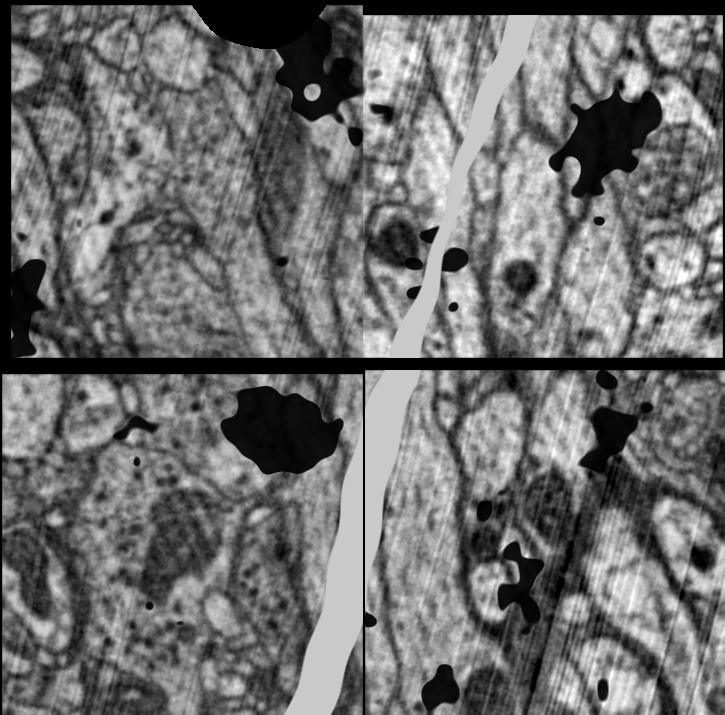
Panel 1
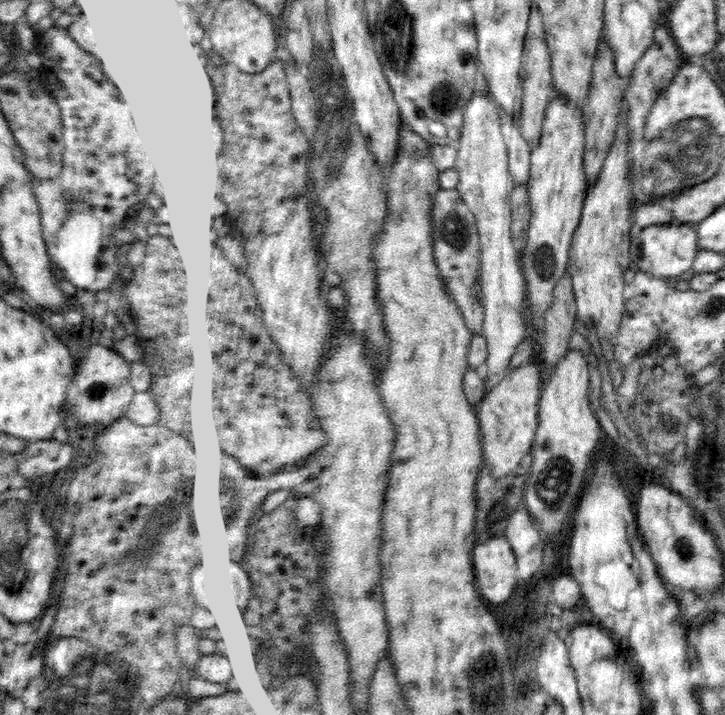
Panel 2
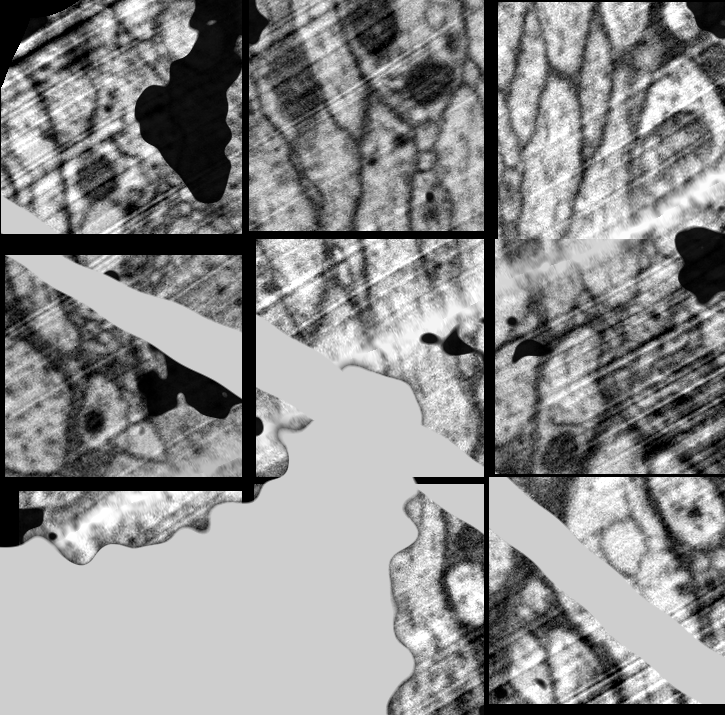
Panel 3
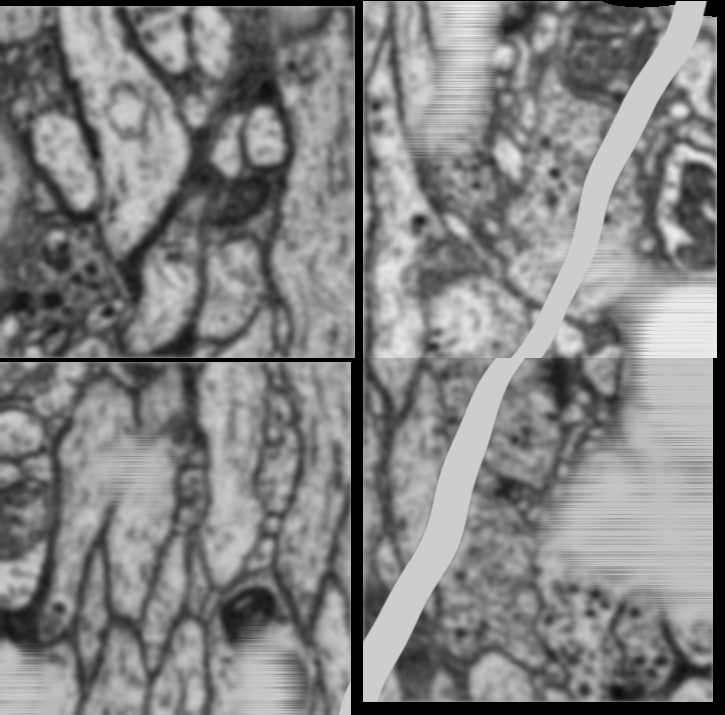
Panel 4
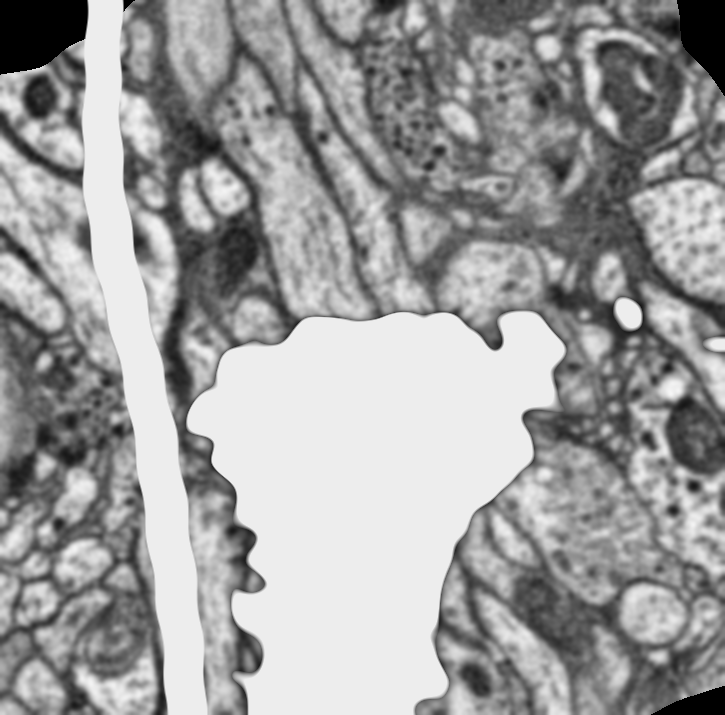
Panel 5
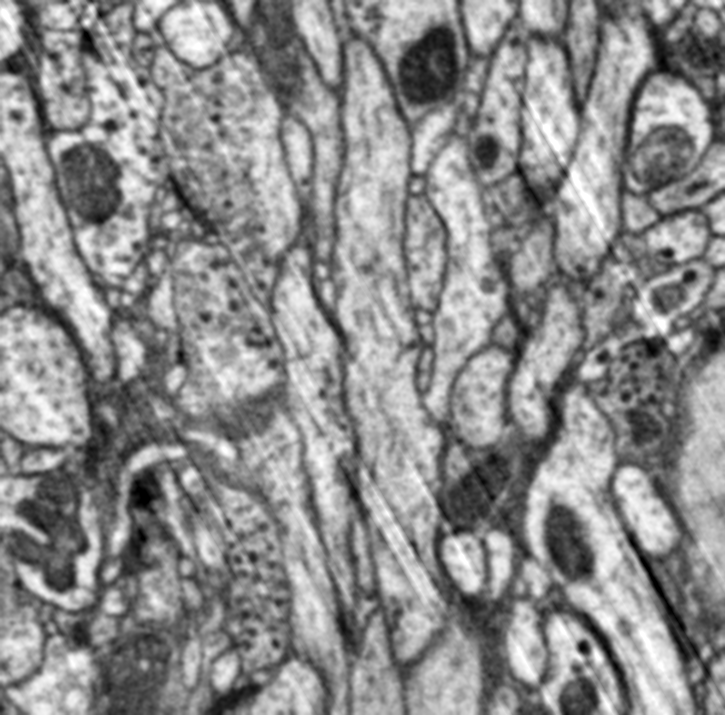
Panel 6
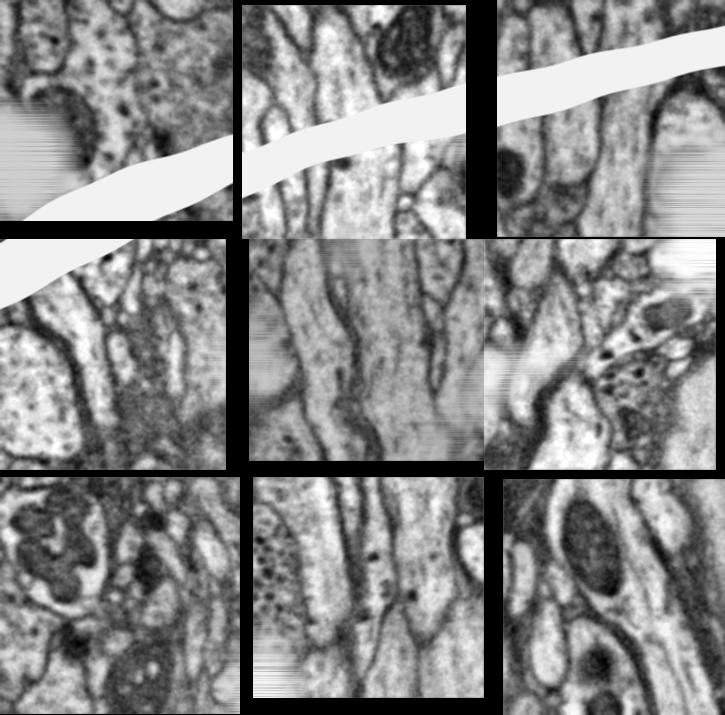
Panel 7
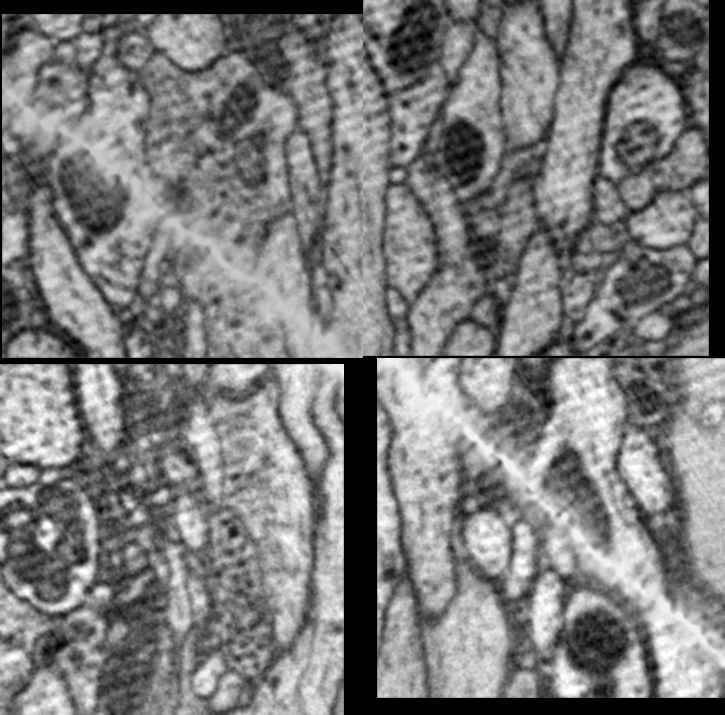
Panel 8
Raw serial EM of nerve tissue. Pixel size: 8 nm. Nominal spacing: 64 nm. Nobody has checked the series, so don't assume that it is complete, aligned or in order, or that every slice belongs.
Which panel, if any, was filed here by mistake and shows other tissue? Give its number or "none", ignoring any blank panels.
none

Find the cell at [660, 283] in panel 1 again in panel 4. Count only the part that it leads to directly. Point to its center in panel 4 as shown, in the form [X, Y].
[12, 432]

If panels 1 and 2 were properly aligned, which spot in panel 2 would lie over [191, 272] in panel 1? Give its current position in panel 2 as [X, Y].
[220, 264]

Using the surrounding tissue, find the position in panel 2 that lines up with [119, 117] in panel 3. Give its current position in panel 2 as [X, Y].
[85, 136]

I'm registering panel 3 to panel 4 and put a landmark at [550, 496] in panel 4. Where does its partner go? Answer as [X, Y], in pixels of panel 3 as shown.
[168, 214]

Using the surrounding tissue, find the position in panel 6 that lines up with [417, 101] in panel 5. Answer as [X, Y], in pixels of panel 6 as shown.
[247, 589]

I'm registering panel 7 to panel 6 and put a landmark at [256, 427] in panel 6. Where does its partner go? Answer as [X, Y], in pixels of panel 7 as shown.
[274, 441]

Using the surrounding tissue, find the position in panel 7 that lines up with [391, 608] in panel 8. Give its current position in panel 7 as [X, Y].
[385, 616]

